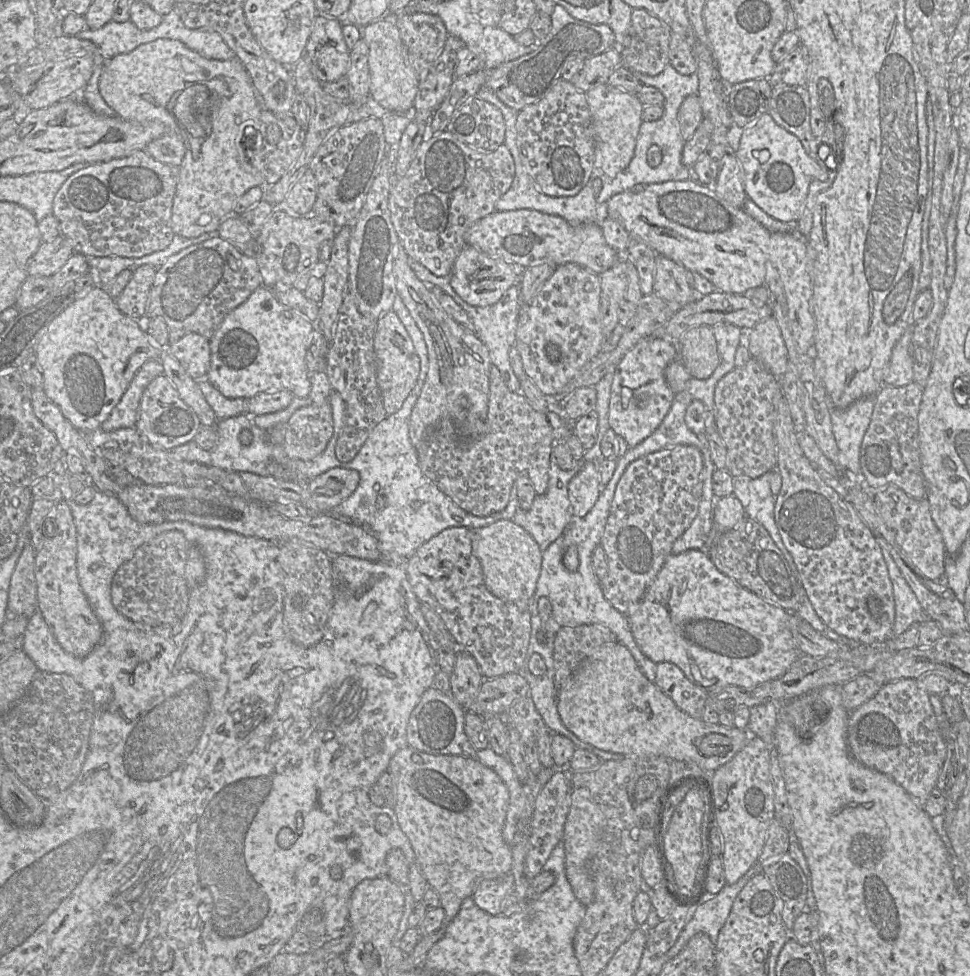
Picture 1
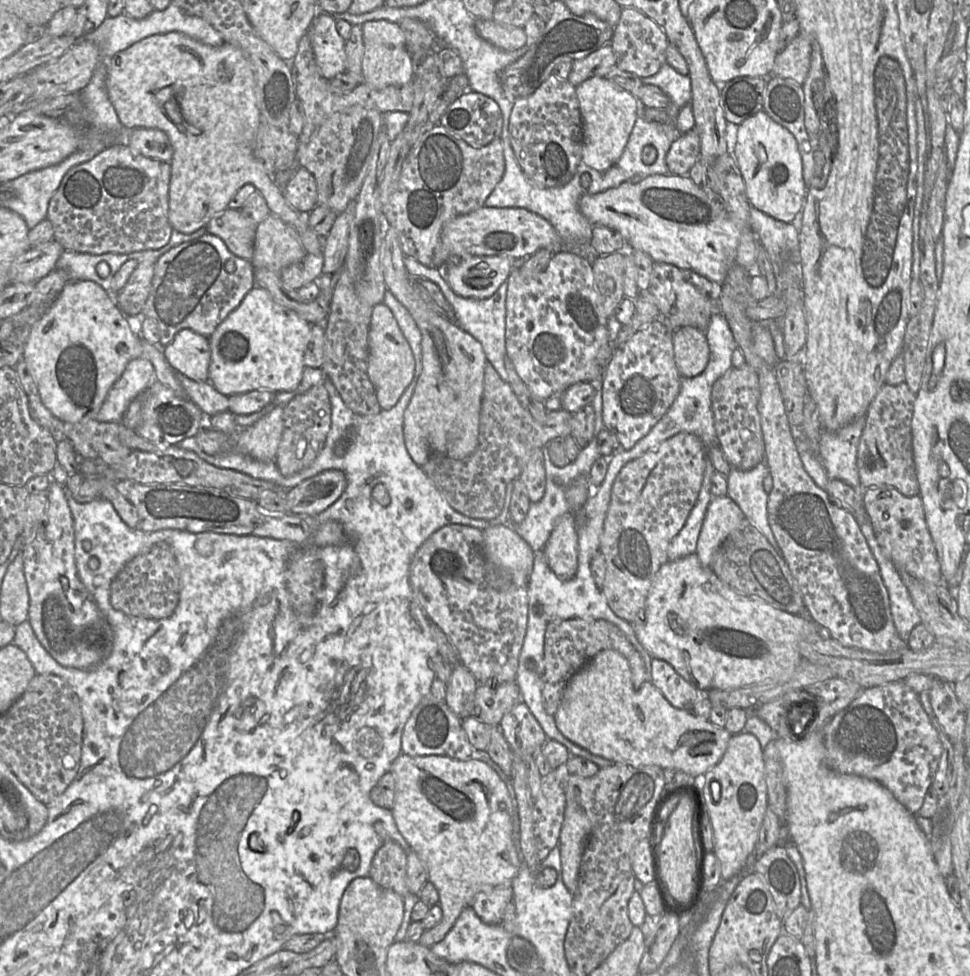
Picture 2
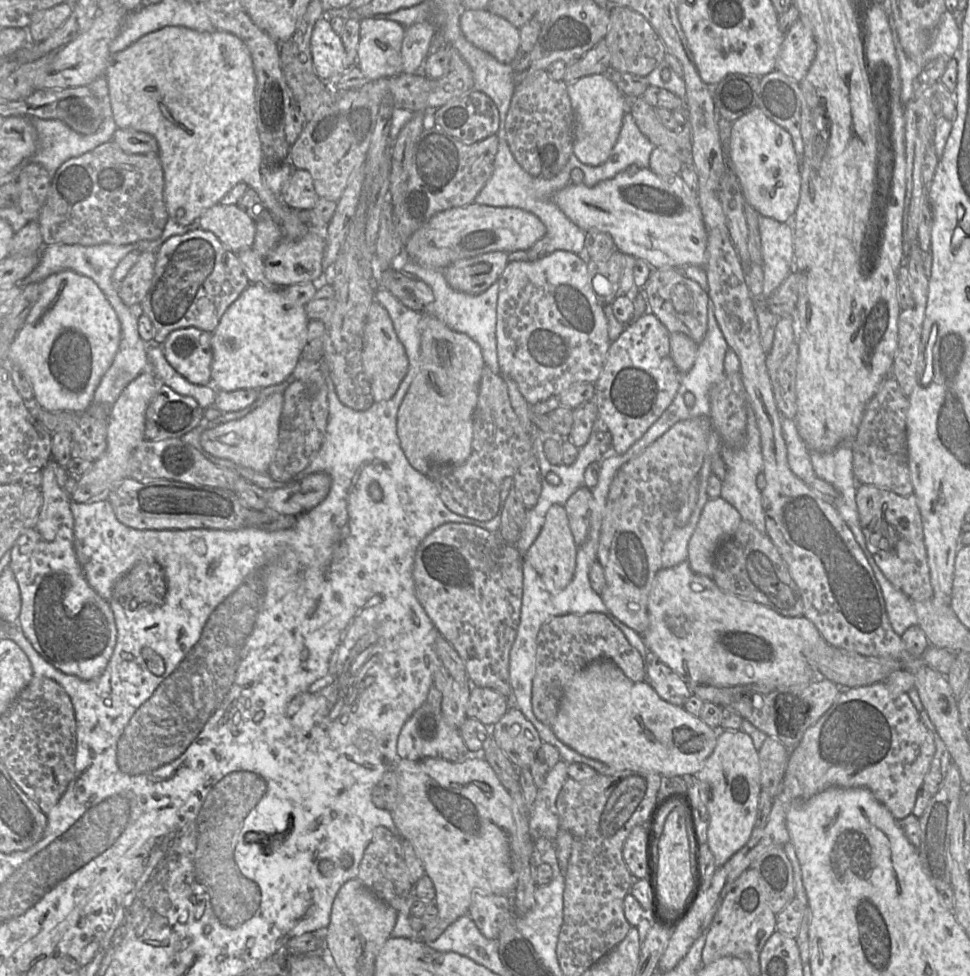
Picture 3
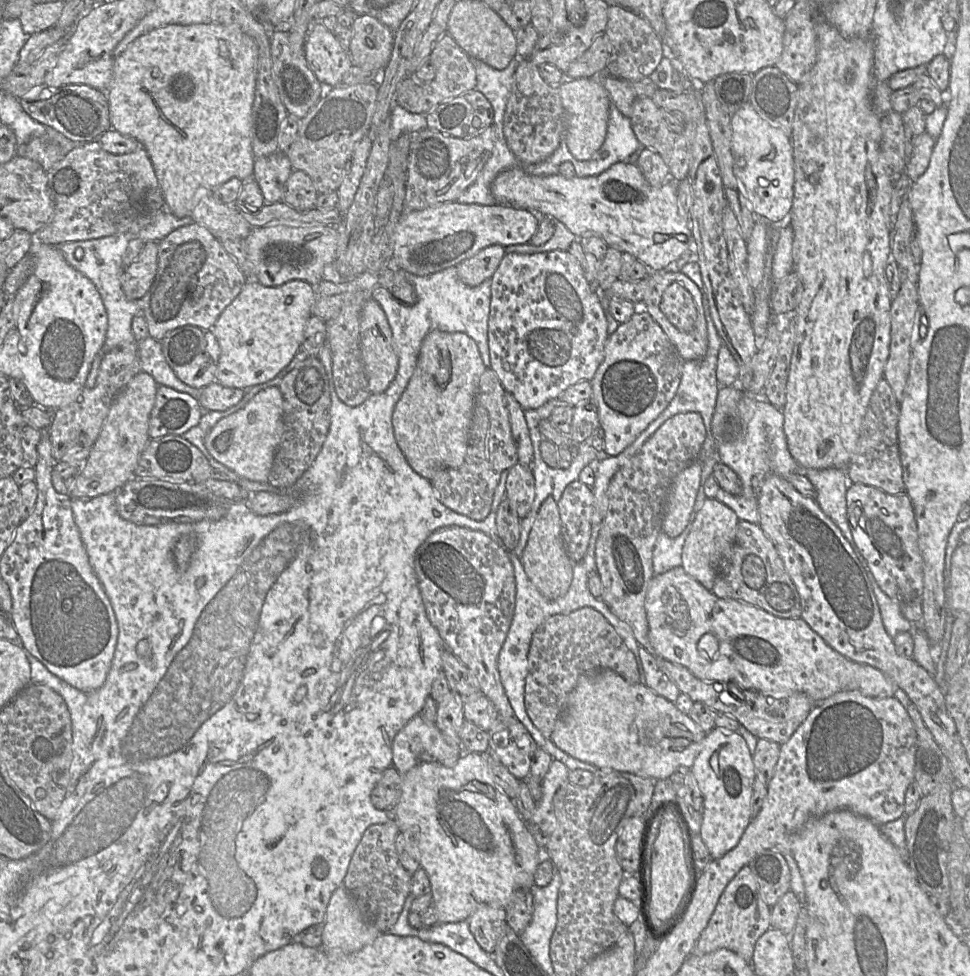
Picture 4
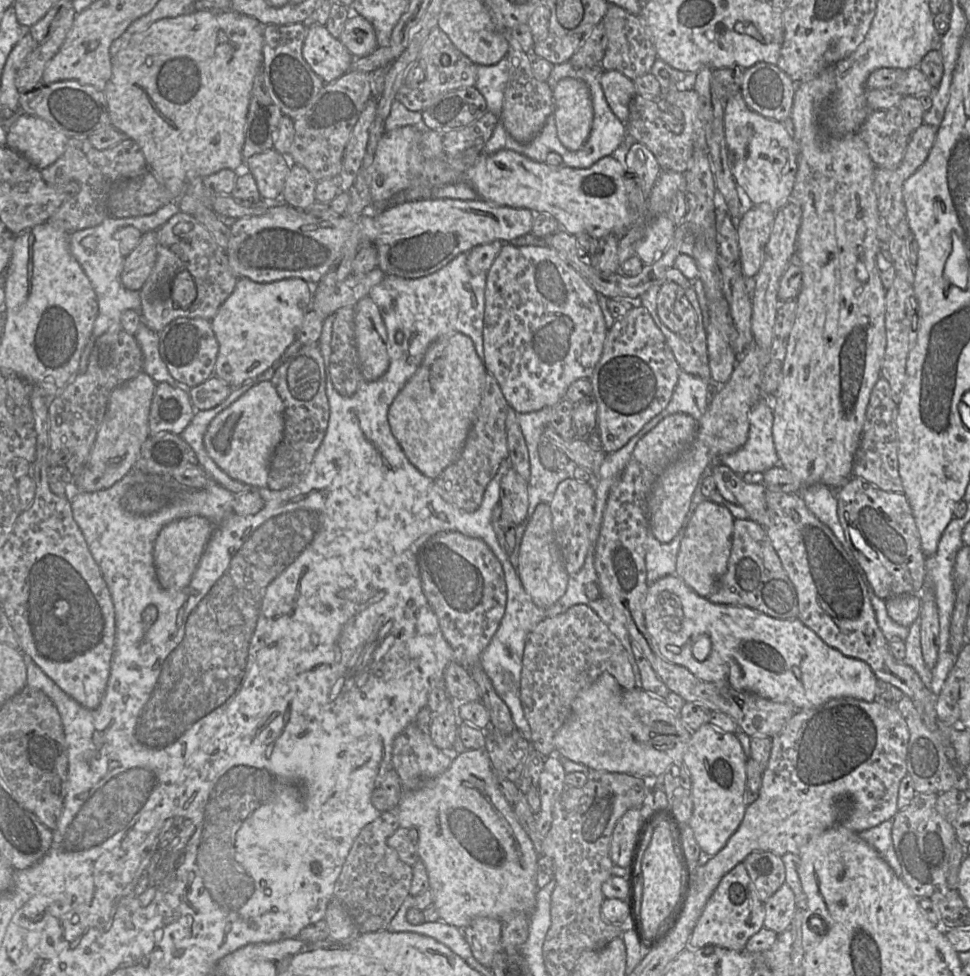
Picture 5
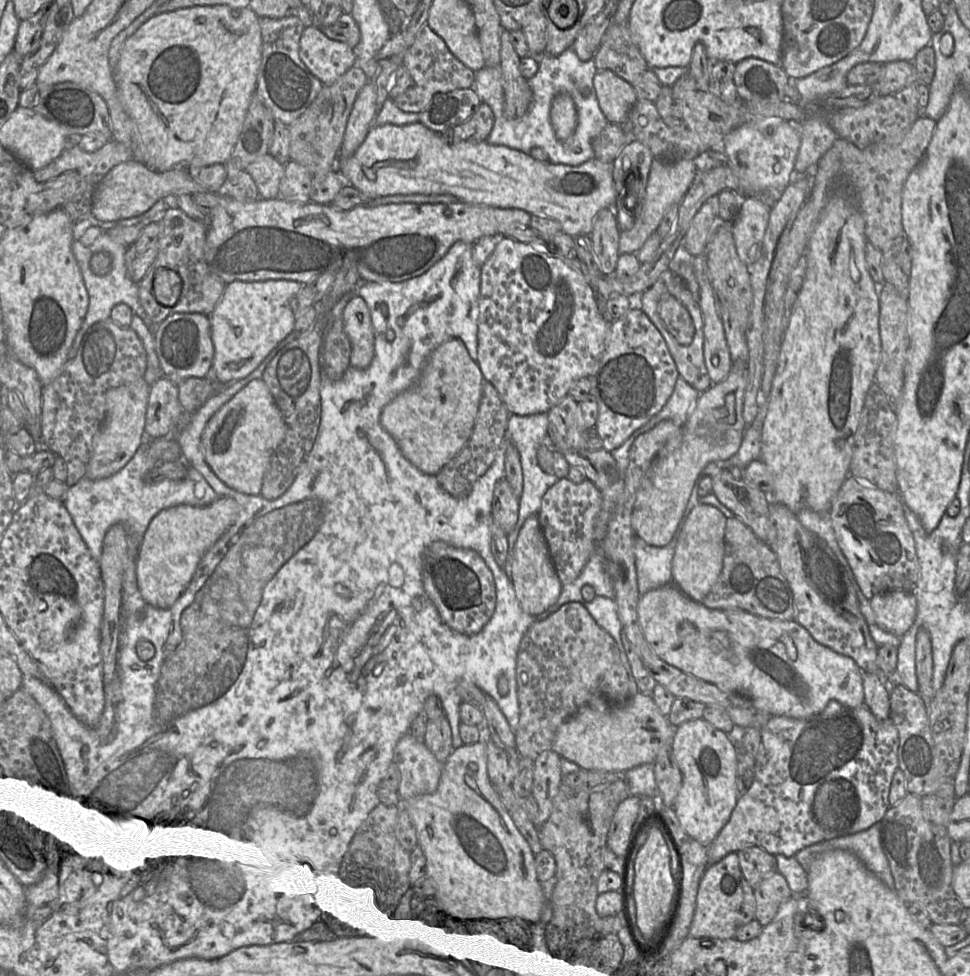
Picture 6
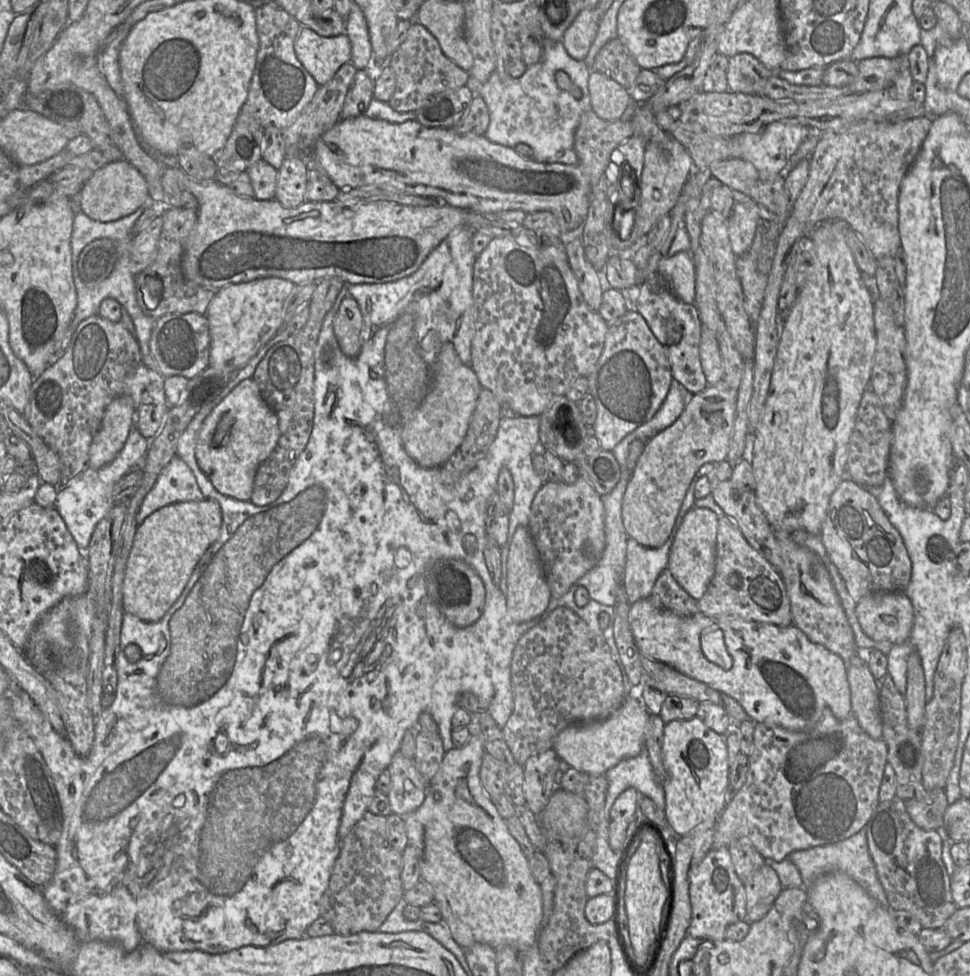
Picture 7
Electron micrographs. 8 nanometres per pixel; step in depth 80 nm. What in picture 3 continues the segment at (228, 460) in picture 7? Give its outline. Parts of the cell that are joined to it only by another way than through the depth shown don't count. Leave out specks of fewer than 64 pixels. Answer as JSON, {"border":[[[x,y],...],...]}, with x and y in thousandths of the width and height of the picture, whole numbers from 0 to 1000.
{"border":[[[281,403],[254,426],[210,441],[206,447],[207,457],[223,469],[237,471],[246,477],[267,485],[276,485],[287,458],[292,415],[292,404]]]}

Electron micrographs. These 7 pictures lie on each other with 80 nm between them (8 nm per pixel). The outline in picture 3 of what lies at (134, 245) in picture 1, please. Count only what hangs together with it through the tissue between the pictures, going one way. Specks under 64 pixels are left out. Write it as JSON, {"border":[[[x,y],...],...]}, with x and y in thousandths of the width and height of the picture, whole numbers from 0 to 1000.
{"border":[[[119,145],[106,147],[96,154],[67,165],[53,182],[49,201],[39,228],[45,251],[81,250],[97,252],[138,250],[166,243],[174,224],[169,202],[169,175],[162,158],[132,158]]]}

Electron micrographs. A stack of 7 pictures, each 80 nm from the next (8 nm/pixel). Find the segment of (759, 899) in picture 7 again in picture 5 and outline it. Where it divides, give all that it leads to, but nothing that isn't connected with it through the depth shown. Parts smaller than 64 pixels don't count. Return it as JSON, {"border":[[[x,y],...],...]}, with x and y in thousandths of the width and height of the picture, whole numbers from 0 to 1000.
{"border":[[[808,905],[789,925],[788,951],[801,957],[813,951],[821,933],[818,913]]]}

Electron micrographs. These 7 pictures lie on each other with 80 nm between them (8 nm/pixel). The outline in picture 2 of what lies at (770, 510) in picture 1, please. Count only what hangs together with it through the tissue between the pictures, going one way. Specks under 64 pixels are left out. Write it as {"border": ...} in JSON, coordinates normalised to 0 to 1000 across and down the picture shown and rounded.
{"border":[[[789,471],[771,483],[754,478],[749,487],[748,508],[759,515],[768,532],[778,539],[807,571],[792,536],[792,506],[787,500],[787,491],[791,486],[793,481]]]}

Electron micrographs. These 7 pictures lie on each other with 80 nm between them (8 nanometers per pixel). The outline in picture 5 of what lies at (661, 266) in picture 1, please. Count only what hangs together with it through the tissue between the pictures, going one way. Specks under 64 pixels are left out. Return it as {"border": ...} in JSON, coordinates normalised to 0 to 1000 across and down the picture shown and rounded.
{"border":[[[699,276],[688,277],[662,303],[661,314],[667,317],[677,335],[684,341],[701,378],[732,390],[728,339],[719,301],[712,288]]]}

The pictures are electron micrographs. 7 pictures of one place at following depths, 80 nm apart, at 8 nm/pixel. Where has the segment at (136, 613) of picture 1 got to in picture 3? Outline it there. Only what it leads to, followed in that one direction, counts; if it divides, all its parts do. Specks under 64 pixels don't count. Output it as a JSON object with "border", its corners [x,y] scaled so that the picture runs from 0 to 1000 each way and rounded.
{"border":[[[159,573],[141,577],[116,602],[116,613],[135,623],[144,620],[165,621],[170,616],[171,608],[169,584]]]}

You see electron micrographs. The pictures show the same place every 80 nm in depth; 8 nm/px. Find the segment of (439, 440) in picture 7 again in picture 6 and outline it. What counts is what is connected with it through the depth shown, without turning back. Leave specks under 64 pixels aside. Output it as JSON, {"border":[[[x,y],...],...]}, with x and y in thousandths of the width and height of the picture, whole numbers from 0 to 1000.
{"border":[[[465,346],[449,356],[438,371],[429,391],[411,403],[394,420],[394,438],[406,449],[414,465],[434,484],[451,487],[480,456],[488,442],[497,407],[499,386],[473,346]]]}

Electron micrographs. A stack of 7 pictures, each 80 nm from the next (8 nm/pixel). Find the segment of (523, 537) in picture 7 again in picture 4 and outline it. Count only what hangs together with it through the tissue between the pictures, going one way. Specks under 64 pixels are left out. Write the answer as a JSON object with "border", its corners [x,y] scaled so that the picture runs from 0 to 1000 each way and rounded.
{"border":[[[565,509],[559,514],[536,570],[536,576],[545,594],[563,614],[572,615],[582,610],[590,595],[592,577],[582,563],[574,513],[570,509]]]}

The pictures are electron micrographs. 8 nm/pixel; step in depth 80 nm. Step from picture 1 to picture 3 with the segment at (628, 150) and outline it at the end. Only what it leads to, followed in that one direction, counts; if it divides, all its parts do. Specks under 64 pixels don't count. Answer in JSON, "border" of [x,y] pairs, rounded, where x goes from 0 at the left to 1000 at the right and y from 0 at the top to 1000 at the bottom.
{"border":[[[611,76],[586,86],[593,121],[591,158],[601,168],[618,170],[625,166],[636,145],[647,103],[639,91],[622,76]]]}

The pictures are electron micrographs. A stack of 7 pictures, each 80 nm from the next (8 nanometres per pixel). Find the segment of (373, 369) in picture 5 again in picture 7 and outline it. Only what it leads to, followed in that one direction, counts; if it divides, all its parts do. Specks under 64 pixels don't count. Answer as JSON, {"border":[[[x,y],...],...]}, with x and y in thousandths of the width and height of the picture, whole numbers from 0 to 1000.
{"border":[[[362,303],[356,304],[343,328],[343,338],[353,361],[367,367],[373,356],[371,340],[374,325],[370,313]]]}

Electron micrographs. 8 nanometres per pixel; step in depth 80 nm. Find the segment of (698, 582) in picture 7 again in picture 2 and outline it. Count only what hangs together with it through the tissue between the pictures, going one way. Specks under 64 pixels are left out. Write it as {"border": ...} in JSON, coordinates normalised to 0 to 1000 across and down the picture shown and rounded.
{"border":[[[734,509],[716,564],[716,568],[726,581],[733,581],[739,561],[767,532],[767,527],[753,509]]]}

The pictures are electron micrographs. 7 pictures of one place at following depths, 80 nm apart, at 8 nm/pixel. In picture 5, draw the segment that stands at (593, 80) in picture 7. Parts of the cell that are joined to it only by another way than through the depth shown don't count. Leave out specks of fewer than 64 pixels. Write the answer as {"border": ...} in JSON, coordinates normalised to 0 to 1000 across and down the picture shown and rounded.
{"border":[[[623,73],[619,77],[619,87],[628,111],[644,126],[648,119],[648,107],[657,98],[653,83],[636,73]]]}

